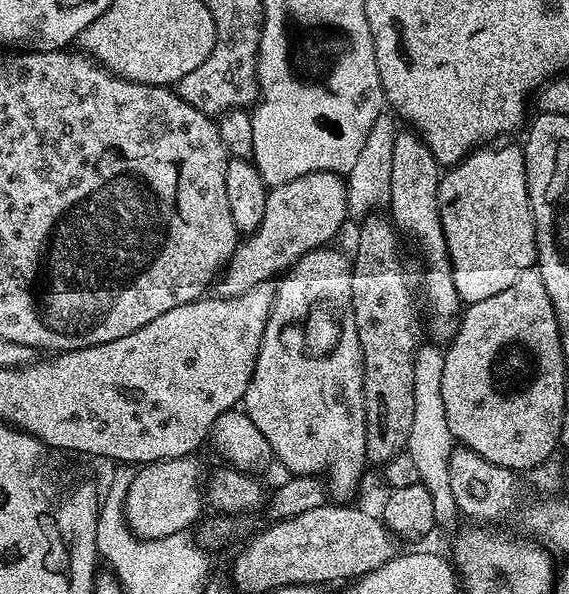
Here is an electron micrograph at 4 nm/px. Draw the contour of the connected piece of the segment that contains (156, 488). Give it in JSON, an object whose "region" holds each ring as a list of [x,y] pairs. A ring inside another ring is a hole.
{"region":[[[188,456],[153,461],[151,465],[141,466],[137,470],[139,473],[135,472],[131,476],[130,487],[126,492],[126,522],[130,524],[130,530],[135,535],[144,539],[164,539],[168,535],[187,532],[191,528],[189,525],[203,516],[204,475],[202,479],[202,469],[194,460],[193,456]]]}

